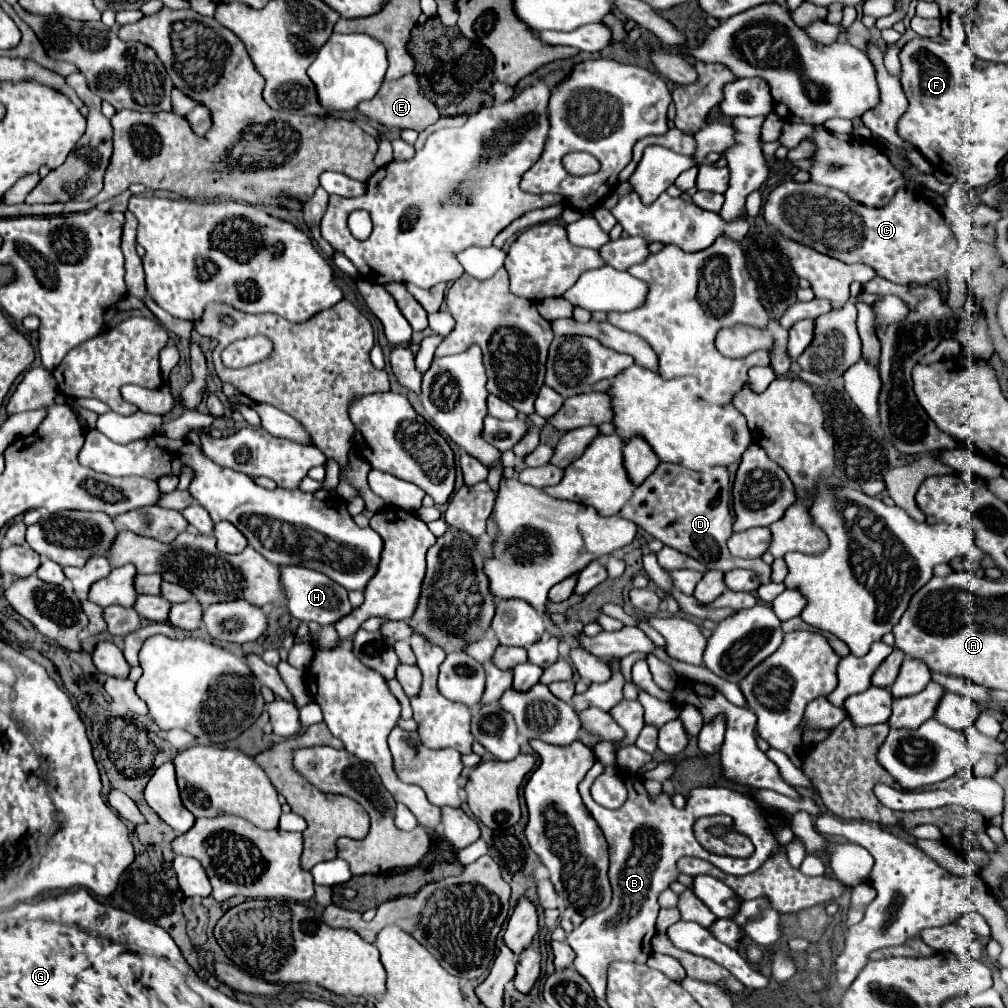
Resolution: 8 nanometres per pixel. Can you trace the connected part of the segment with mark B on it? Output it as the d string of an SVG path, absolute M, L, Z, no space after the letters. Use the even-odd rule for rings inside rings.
M607 741L597 744L593 751L600 762L593 764L585 780L579 784L579 794L585 806L589 808L589 812L593 814L601 830L605 830L605 838L609 842L609 856L611 856L609 878L613 886L613 902L607 910L595 916L589 916L581 926L577 926L567 936L569 946L577 954L573 962L575 970L591 984L595 996L599 998L605 998L605 972L613 960L633 960L637 964L645 964L645 960L649 958L649 942L655 934L655 920L659 912L657 898L665 888L669 888L677 880L679 876L677 862L681 858L685 856L701 858L701 860L711 862L725 874L743 876L743 874L751 874L757 868L761 868L761 864L765 864L769 856L775 856L777 852L785 850L785 846L781 846L771 834L769 824L761 816L761 808L757 806L757 802L733 790L695 788L691 790L691 796L685 808L681 810L671 804L671 798L665 792L661 792L657 798L651 798L649 792L643 788L643 782L639 782L641 778L637 776L627 776L627 790L625 790L623 778L617 772L617 764L613 756L615 748L619 748L619 744L609 744ZM589 788L591 788L591 794L589 794ZM627 792L629 792L629 798L627 798ZM609 808L617 808L617 810L609 810ZM713 814L731 816L735 822L735 828L739 826L741 832L747 832L747 836L755 844L755 852L749 858L741 860L741 858L711 854L697 842L693 824L697 822L699 816L713 816Z

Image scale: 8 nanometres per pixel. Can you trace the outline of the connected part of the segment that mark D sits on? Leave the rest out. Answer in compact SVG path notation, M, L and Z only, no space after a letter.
M661 462L655 472L633 492L625 502L619 516L633 520L641 530L661 540L701 564L709 570L729 572L733 568L753 570L761 584L771 582L771 566L763 560L741 560L733 558L727 550L727 538L733 534L733 518L729 512L729 470L725 466L709 468L705 472L693 472L685 466Z

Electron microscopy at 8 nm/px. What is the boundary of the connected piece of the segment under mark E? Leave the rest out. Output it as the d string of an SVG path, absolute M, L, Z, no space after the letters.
M407 74L407 76L393 80L393 82L385 80L381 86L381 92L377 92L377 96L373 96L371 100L361 102L357 106L357 112L367 116L373 122L387 126L387 128L399 128L399 130L409 128L415 132L423 132L427 126L431 126L439 120L439 110L435 108L435 104L431 100L427 100L425 96L421 96L415 74Z

